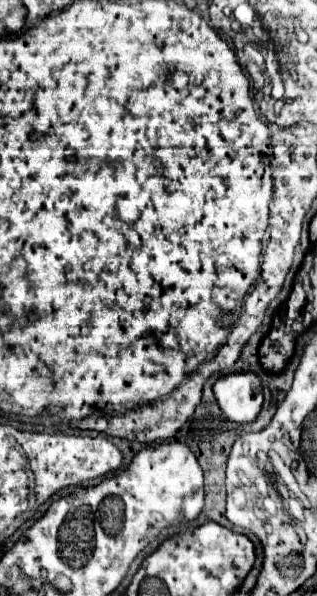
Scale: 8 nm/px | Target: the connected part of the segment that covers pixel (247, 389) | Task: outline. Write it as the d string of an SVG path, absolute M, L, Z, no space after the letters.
M252 372L220 378L214 396L224 418L234 424L250 424L262 410L262 384Z

